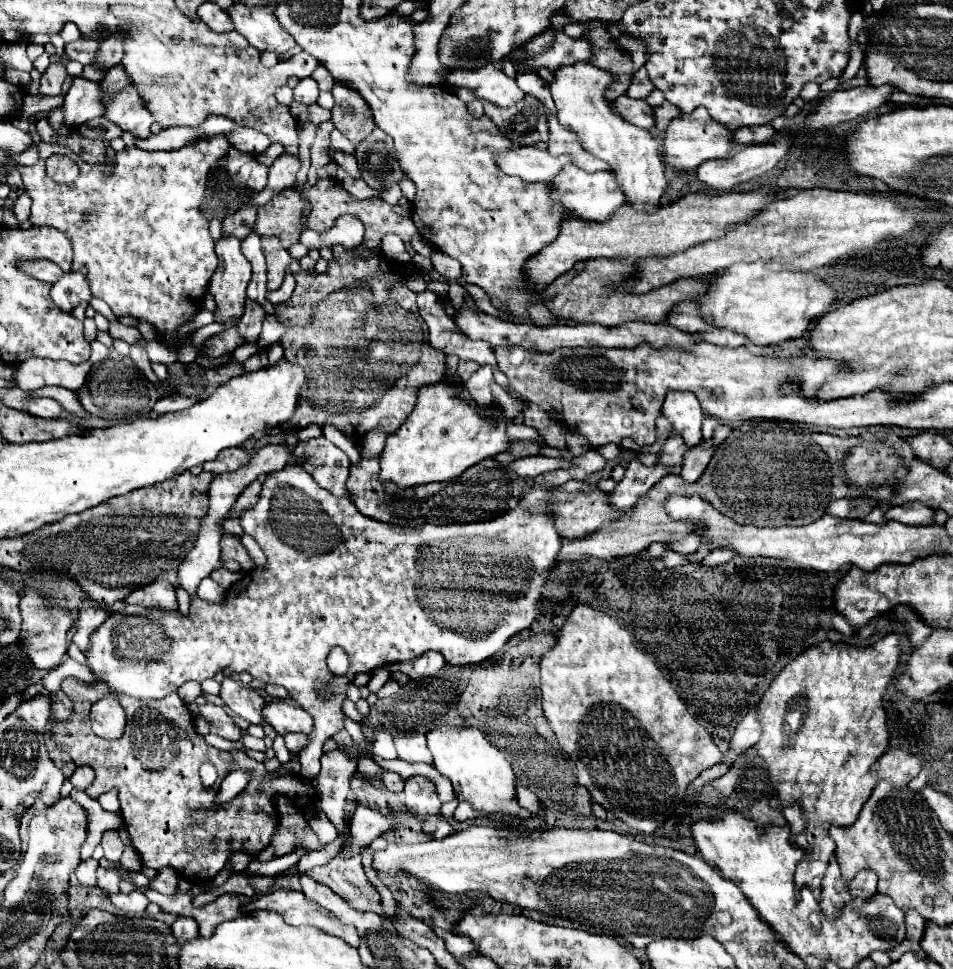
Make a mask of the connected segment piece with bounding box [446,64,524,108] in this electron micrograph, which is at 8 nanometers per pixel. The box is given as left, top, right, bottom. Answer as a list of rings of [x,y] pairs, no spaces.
[[[486,64],[484,68],[470,72],[450,72],[446,80],[452,86],[472,90],[478,100],[498,104],[500,108],[508,108],[510,104],[516,104],[524,98],[524,92],[518,88],[518,84],[508,78],[496,64]]]

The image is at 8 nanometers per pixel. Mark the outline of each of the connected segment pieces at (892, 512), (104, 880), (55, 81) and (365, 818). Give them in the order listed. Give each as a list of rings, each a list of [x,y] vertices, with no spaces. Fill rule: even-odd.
[[[908,502],[902,506],[886,508],[884,518],[896,520],[902,524],[932,524],[934,522],[934,510],[922,506],[922,502]]]
[[[98,867],[97,869],[97,886],[109,894],[118,893],[119,883],[121,878],[117,871],[112,869],[105,869],[103,867]]]
[[[62,54],[60,64],[50,64],[48,66],[48,70],[40,78],[40,92],[38,92],[40,96],[58,96],[62,92],[62,84],[68,78],[66,64],[68,64],[68,58]]]
[[[358,804],[354,818],[350,822],[350,832],[352,832],[350,856],[356,856],[362,848],[366,848],[372,840],[382,836],[390,828],[394,828],[390,818],[382,816],[376,810],[370,810],[366,804]]]

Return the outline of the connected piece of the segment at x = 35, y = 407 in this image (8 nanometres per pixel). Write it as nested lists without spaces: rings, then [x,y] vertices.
[[[30,396],[26,400],[26,410],[32,416],[40,416],[40,418],[58,418],[58,414],[62,412],[62,406],[58,402],[54,402],[52,398],[38,398],[38,396]]]

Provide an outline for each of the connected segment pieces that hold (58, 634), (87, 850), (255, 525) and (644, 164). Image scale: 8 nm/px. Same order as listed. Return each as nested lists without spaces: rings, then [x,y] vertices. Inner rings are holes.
[[[26,592],[20,600],[22,614],[22,630],[18,638],[18,648],[30,658],[30,662],[40,670],[54,670],[62,664],[62,656],[66,654],[66,634],[74,622],[74,612],[62,612],[60,608],[46,608],[46,600],[42,596],[34,596],[34,592]]]
[[[72,790],[70,796],[84,808],[84,812],[88,812],[88,830],[86,830],[88,836],[86,842],[82,844],[82,860],[88,860],[92,856],[92,850],[100,844],[104,830],[118,830],[122,826],[122,818],[120,814],[102,810],[98,800],[90,798],[86,792]]]
[[[288,464],[286,468],[268,474],[266,482],[262,484],[262,494],[260,500],[254,508],[246,510],[240,524],[244,528],[246,534],[250,534],[254,540],[258,540],[258,546],[264,550],[266,558],[268,558],[268,568],[254,568],[252,572],[248,572],[238,584],[230,586],[226,592],[226,600],[222,606],[216,604],[208,604],[204,600],[200,600],[198,596],[192,598],[192,606],[190,606],[190,616],[182,616],[180,612],[150,612],[146,608],[136,608],[134,614],[128,612],[112,612],[106,622],[96,630],[96,634],[92,634],[92,648],[86,654],[86,658],[90,660],[90,668],[92,672],[102,678],[106,684],[118,684],[118,692],[120,694],[128,694],[128,696],[136,696],[136,698],[164,698],[170,692],[176,692],[184,682],[204,682],[206,678],[214,678],[218,672],[230,670],[230,672],[248,672],[252,674],[252,678],[258,678],[266,684],[280,684],[288,690],[288,694],[314,718],[314,732],[308,738],[308,744],[298,752],[302,770],[300,774],[304,778],[316,778],[320,772],[320,756],[322,752],[322,744],[332,738],[338,730],[344,728],[344,714],[342,714],[342,702],[346,698],[346,686],[354,680],[354,674],[358,672],[372,672],[380,666],[390,666],[394,662],[402,662],[402,660],[414,660],[416,656],[422,656],[428,650],[438,650],[444,654],[448,664],[456,664],[456,666],[468,666],[468,664],[480,664],[484,660],[488,660],[490,656],[494,656],[498,650],[502,650],[502,646],[518,632],[522,632],[524,628],[530,628],[530,624],[536,620],[538,616],[538,600],[540,600],[540,590],[548,580],[548,574],[552,570],[554,558],[562,546],[562,538],[558,536],[550,516],[546,516],[546,496],[552,496],[554,488],[542,488],[542,486],[534,486],[530,488],[522,502],[516,504],[514,510],[506,512],[500,518],[488,520],[488,522],[478,522],[478,524],[444,524],[444,526],[432,526],[432,524],[422,524],[420,528],[398,528],[398,526],[390,526],[390,524],[382,524],[376,520],[370,520],[368,516],[362,516],[358,512],[358,508],[350,502],[350,498],[336,498],[330,496],[330,492],[326,492],[324,488],[320,488],[314,478],[308,472],[302,472],[302,468],[298,468],[298,464]],[[516,574],[522,576],[522,588],[514,588],[512,592],[486,592],[486,588],[482,588],[480,584],[498,584],[492,582],[492,578],[516,578]],[[340,646],[346,648],[350,666],[348,666],[348,674],[346,676],[334,676],[328,666],[326,666],[326,656],[330,652],[330,648]],[[322,684],[334,684],[334,692],[322,692]]]
[[[582,62],[560,68],[558,72],[554,72],[554,76],[556,80],[550,84],[550,90],[558,108],[558,120],[562,128],[574,132],[586,152],[610,164],[610,172],[616,176],[628,204],[634,210],[654,212],[660,206],[664,190],[668,188],[660,156],[660,140],[648,130],[626,124],[622,116],[610,112],[610,102],[606,102],[604,92],[612,80],[606,70],[600,70],[590,62]]]

